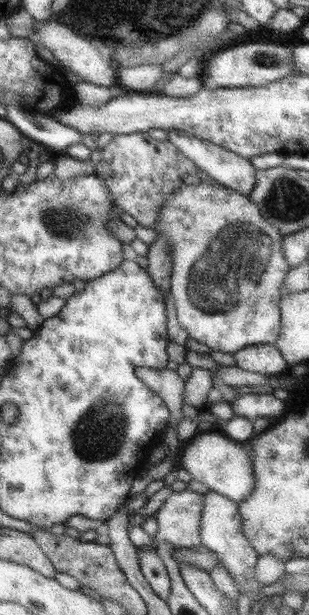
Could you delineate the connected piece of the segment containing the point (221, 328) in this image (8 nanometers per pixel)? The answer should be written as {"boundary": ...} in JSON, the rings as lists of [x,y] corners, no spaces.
{"boundary":[[[218,181],[215,182],[203,182],[196,185],[187,185],[182,189],[177,189],[171,197],[167,197],[167,202],[164,207],[161,208],[161,217],[156,227],[152,227],[156,233],[156,240],[162,236],[168,243],[173,255],[172,261],[172,276],[171,281],[171,295],[176,303],[176,313],[178,322],[182,325],[182,329],[188,333],[188,335],[214,351],[220,351],[228,354],[236,354],[240,349],[249,347],[250,345],[276,345],[278,341],[278,335],[282,331],[282,317],[280,310],[280,303],[282,297],[282,285],[286,280],[290,269],[290,264],[286,262],[286,258],[282,253],[282,235],[271,223],[265,220],[265,218],[259,213],[259,209],[256,204],[242,193],[234,191],[230,187],[221,185]]]}

